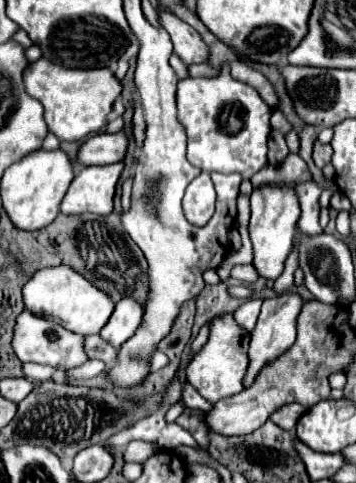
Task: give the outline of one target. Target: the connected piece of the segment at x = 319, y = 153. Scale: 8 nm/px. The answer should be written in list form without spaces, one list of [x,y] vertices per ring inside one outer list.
[[[321,141],[313,143],[313,161],[315,165],[321,169],[323,165],[327,165],[331,161],[331,145],[325,145]]]

